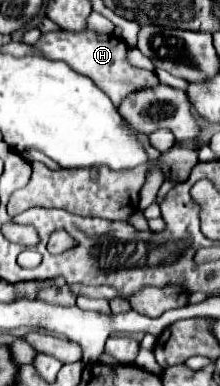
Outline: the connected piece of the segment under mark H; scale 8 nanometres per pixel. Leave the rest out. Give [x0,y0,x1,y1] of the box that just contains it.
[34,31,160,107]

